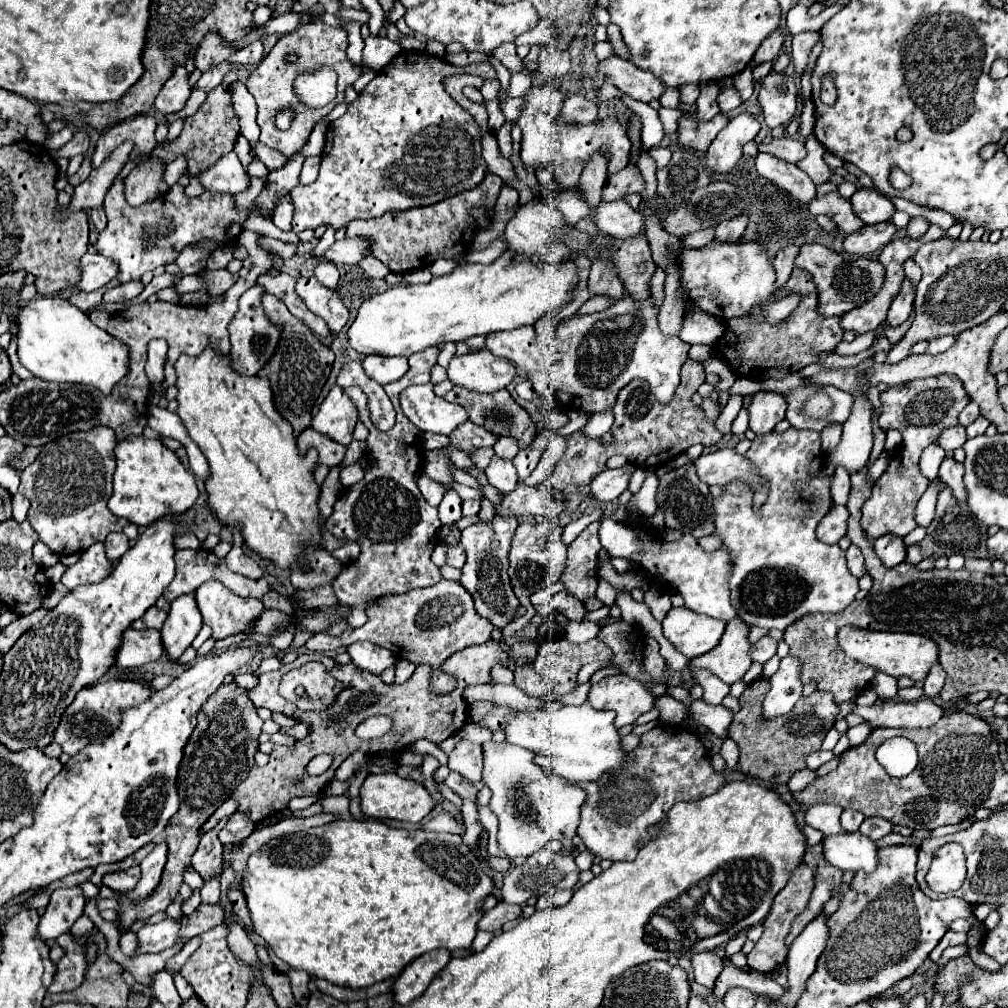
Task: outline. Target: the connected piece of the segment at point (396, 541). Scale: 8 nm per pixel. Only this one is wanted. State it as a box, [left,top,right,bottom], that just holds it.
[326,347,442,607]

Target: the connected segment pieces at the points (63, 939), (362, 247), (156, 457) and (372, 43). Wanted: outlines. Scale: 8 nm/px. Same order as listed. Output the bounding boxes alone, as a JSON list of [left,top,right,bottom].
[[48,933,88,993],[324,237,370,265],[108,437,196,527],[364,37,400,73]]

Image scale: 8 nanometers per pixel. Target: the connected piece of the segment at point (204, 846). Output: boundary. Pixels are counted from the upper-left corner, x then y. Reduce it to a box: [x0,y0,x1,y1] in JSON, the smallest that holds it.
[192,819,228,881]

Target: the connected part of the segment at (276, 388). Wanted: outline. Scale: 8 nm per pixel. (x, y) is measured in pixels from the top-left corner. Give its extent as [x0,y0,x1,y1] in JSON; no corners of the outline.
[258,295,334,435]

